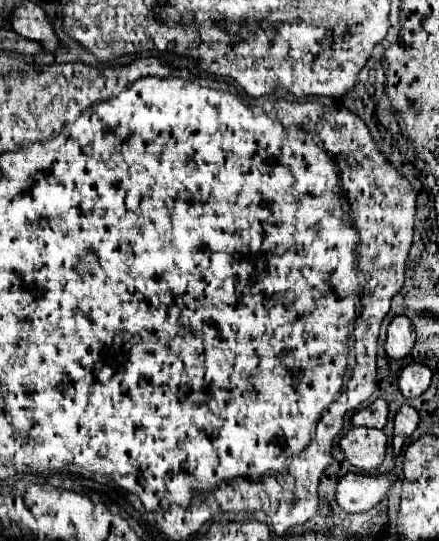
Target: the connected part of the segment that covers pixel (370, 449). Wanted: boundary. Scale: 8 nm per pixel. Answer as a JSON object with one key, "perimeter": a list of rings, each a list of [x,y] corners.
{"perimeter":[[[352,428],[342,436],[340,446],[350,460],[364,472],[374,472],[386,454],[386,434],[376,428]]]}

